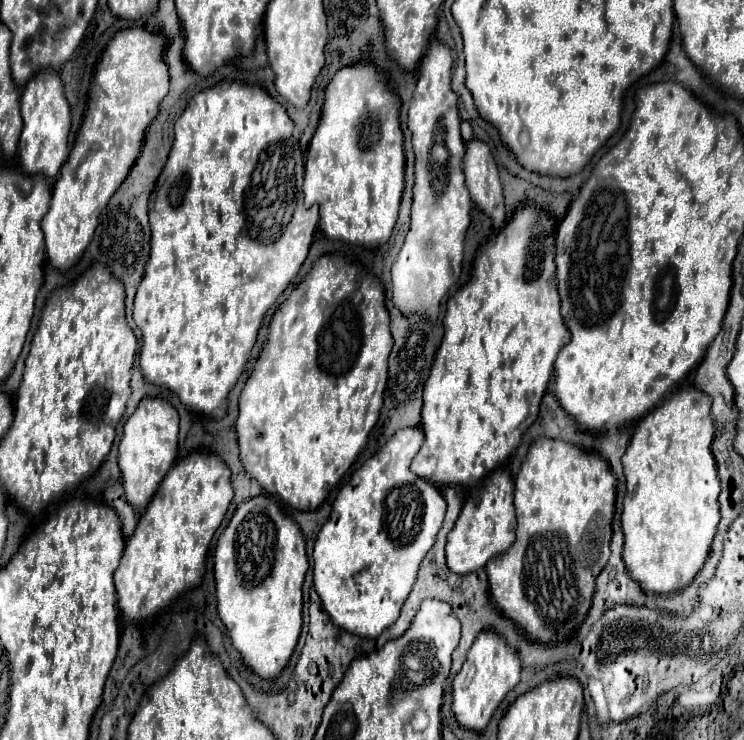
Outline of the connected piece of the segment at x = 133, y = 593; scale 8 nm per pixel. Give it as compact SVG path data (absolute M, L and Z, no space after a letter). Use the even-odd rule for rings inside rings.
M208 450L192 452L186 458L178 460L168 470L168 476L164 476L156 496L148 504L146 512L140 516L138 526L126 544L120 566L114 572L114 586L116 586L118 608L120 608L122 616L126 616L134 622L144 620L144 618L160 612L164 606L168 606L172 600L176 600L184 590L200 584L200 580L204 576L204 562L206 562L206 552L208 552L210 540L212 540L214 532L220 528L232 496L234 496L234 492L230 486L230 470L214 452L208 452Z

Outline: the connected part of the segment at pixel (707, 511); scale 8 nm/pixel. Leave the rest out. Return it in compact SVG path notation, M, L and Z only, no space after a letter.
M678 388L640 420L624 454L624 564L648 592L674 592L690 584L708 558L716 534L720 480L710 452L714 440L710 404L712 398L700 388Z

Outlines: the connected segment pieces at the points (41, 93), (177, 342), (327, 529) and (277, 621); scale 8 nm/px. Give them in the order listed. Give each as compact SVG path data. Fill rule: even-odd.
M56 70L38 72L22 90L20 110L24 118L24 130L18 144L18 158L24 172L40 172L48 178L56 178L68 156L68 132L70 132L70 106L64 96L64 84Z
M222 80L212 88L198 92L182 116L174 126L174 144L168 156L168 162L156 182L154 188L154 204L148 212L150 228L152 228L152 248L150 260L146 264L144 280L136 292L132 318L142 334L142 350L140 350L140 370L144 378L156 386L164 386L172 390L186 408L194 408L196 412L204 412L206 416L224 416L226 412L226 396L240 378L244 364L250 356L250 350L256 342L256 334L266 310L278 300L278 296L294 282L300 272L302 262L308 256L308 248L314 236L314 228L318 220L308 220L306 208L302 204L302 178L304 178L304 156L298 146L298 132L294 122L288 118L282 104L278 104L262 86L242 84L238 80Z
M420 426L398 430L384 448L368 458L360 470L356 470L350 482L338 492L328 524L322 526L314 544L314 588L320 594L322 606L330 614L338 628L362 638L378 638L386 628L390 628L400 608L416 580L418 566L426 552L432 548L436 534L442 526L446 514L446 500L440 490L416 476L410 470L410 462L424 442L424 432Z
M260 494L242 502L216 544L216 598L234 648L262 678L278 676L298 642L306 572L306 542L300 526L280 510L272 496Z

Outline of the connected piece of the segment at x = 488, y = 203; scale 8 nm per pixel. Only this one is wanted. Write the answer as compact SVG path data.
M472 138L466 142L462 172L474 204L492 218L496 228L500 228L506 220L502 184L498 180L498 168L490 154L490 148L482 140Z

